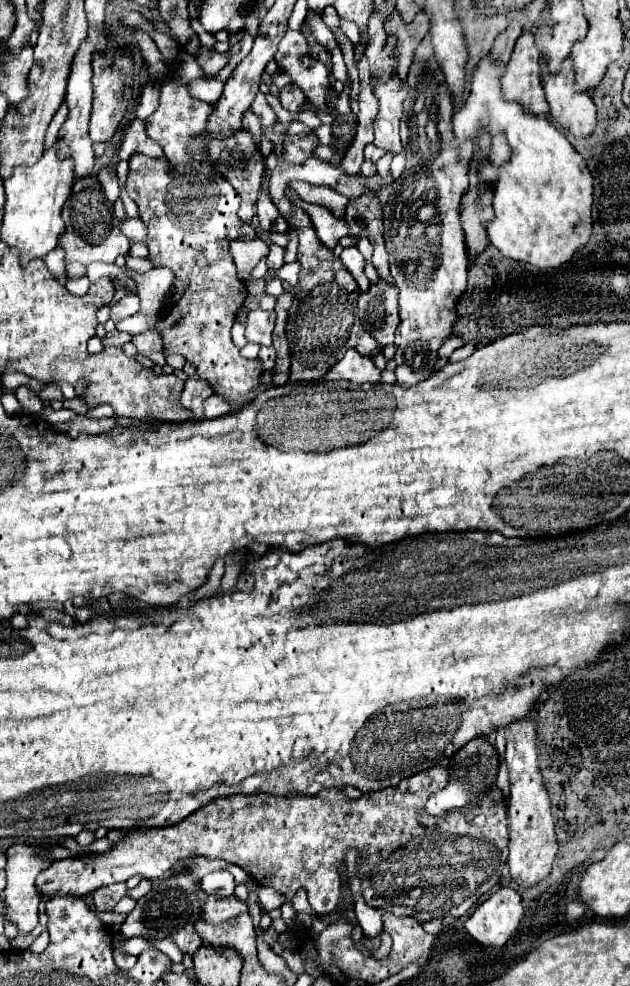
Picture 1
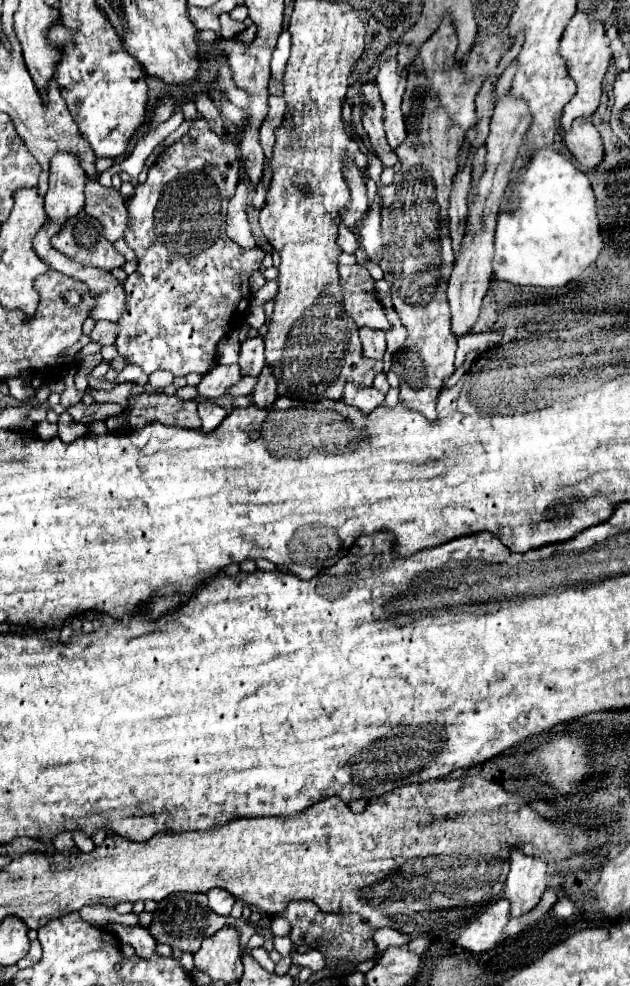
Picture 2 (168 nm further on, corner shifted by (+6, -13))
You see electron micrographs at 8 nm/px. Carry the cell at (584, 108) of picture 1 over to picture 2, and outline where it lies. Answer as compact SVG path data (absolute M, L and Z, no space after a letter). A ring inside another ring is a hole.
M574 120L572 128L564 132L558 128L564 144L576 158L576 162L584 168L596 168L604 160L604 146L600 132L592 126L590 120Z

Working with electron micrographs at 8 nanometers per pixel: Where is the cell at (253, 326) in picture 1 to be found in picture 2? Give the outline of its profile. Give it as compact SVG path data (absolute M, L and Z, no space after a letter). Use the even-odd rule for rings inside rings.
M260 336L250 338L242 344L240 350L240 374L242 376L258 376L264 368L264 340Z

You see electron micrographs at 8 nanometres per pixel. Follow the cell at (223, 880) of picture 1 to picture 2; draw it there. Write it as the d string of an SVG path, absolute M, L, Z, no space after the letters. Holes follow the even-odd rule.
M214 888L208 892L208 906L220 916L228 916L234 906L234 896L222 888Z

